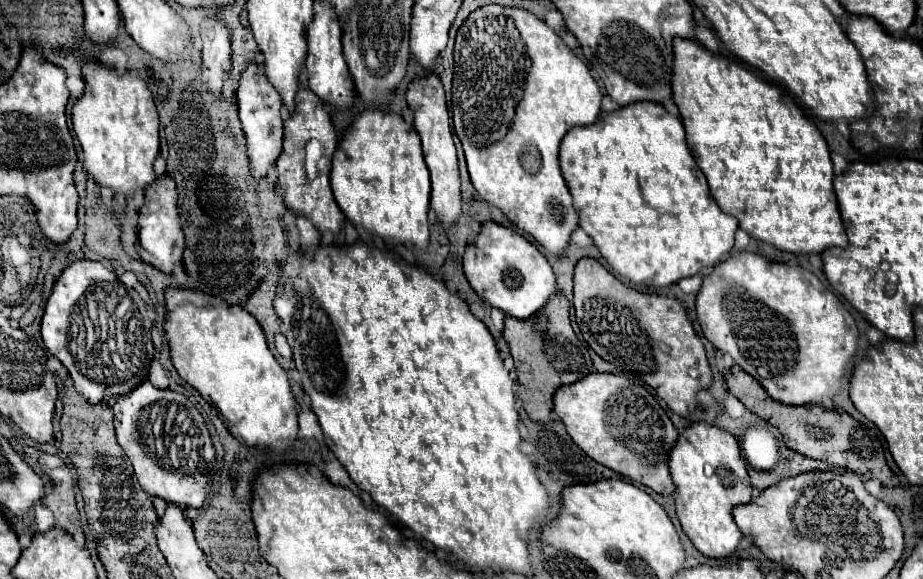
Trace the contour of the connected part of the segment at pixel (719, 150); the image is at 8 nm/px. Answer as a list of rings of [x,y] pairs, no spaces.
[[[673,38],[673,100],[679,108],[689,150],[707,176],[711,196],[725,214],[739,220],[739,228],[757,240],[795,254],[821,254],[831,246],[847,246],[837,196],[833,190],[833,162],[817,126],[803,114],[785,88],[773,86],[725,54],[713,54],[697,40]]]

